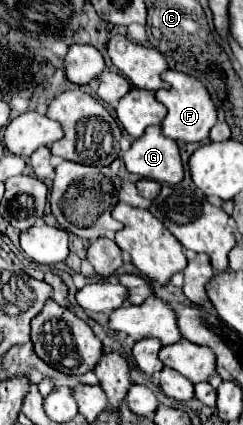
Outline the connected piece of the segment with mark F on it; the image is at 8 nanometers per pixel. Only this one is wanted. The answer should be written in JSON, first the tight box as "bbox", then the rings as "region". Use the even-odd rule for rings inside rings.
{"bbox":[156,68,218,142],"region":[[[170,68],[162,74],[162,80],[170,84],[168,90],[158,90],[156,92],[156,100],[162,102],[168,108],[168,114],[162,122],[164,136],[168,136],[172,140],[182,140],[182,142],[206,140],[208,132],[216,124],[216,116],[218,116],[216,104],[210,98],[210,92],[206,90],[206,86],[200,80],[196,80],[194,76],[188,76],[184,72],[170,70]]]}

